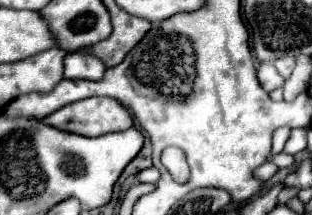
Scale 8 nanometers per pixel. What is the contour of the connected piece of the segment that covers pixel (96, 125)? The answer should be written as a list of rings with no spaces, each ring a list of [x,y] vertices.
[[[88,97],[58,109],[48,115],[44,123],[68,133],[98,137],[104,133],[130,129],[132,117],[128,109],[112,97]]]

